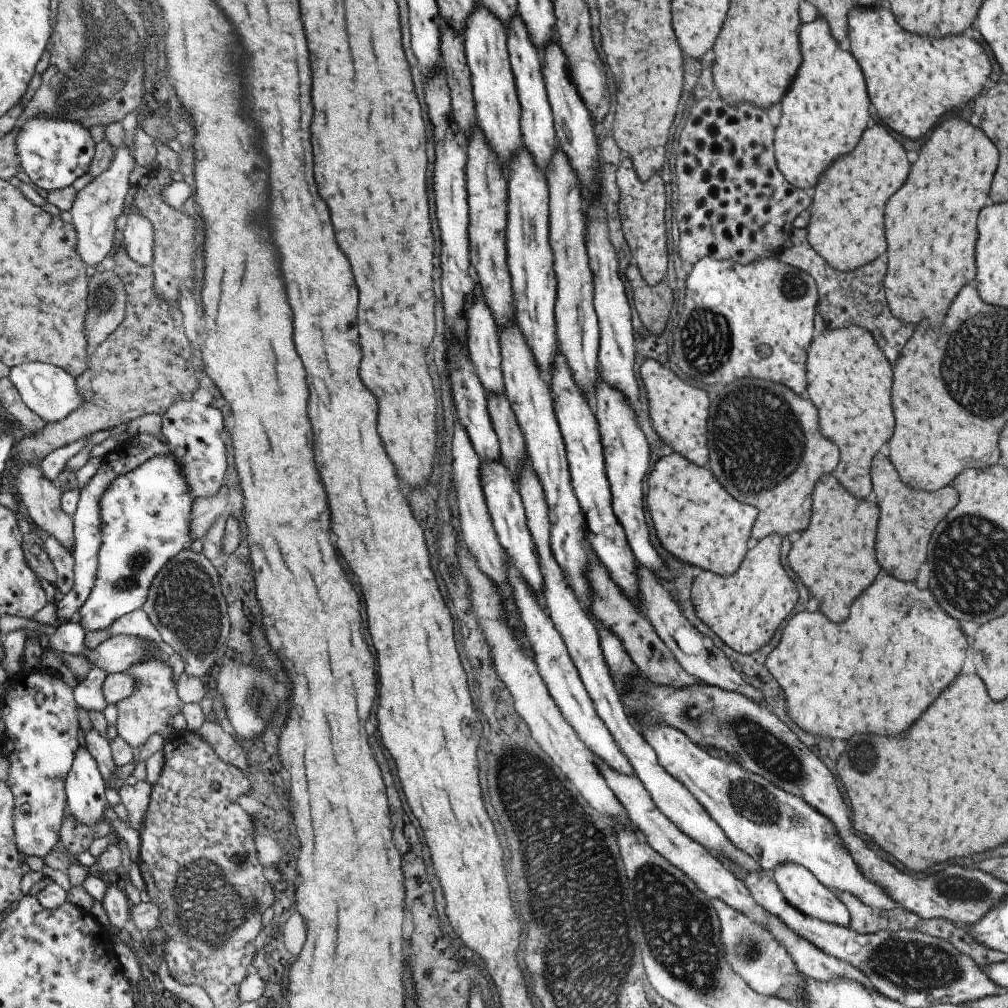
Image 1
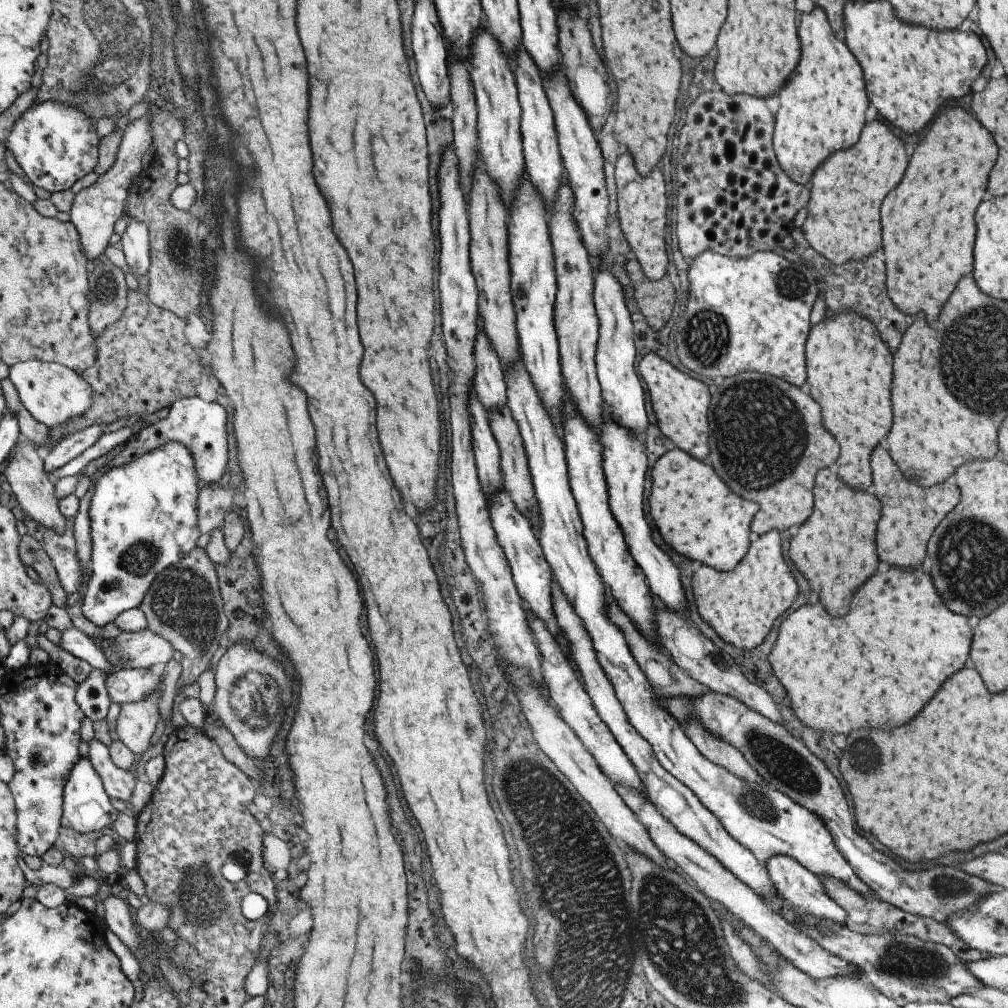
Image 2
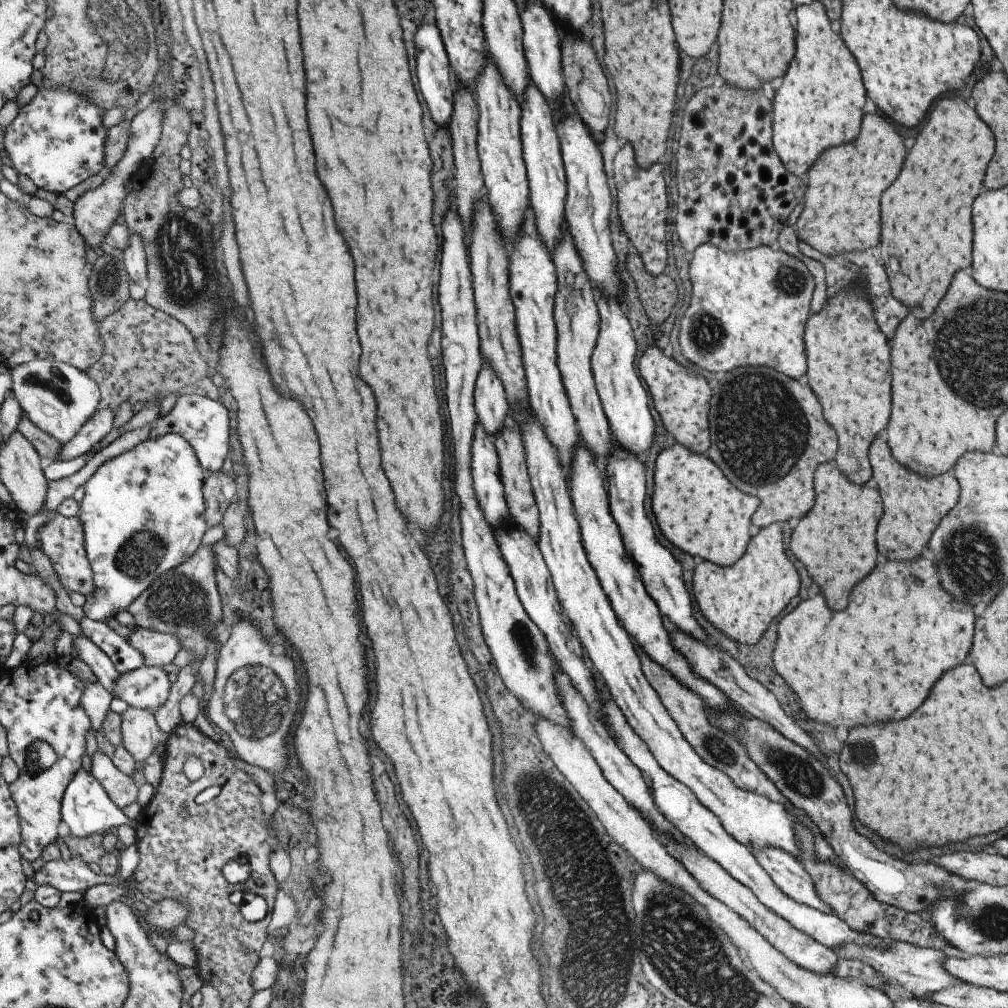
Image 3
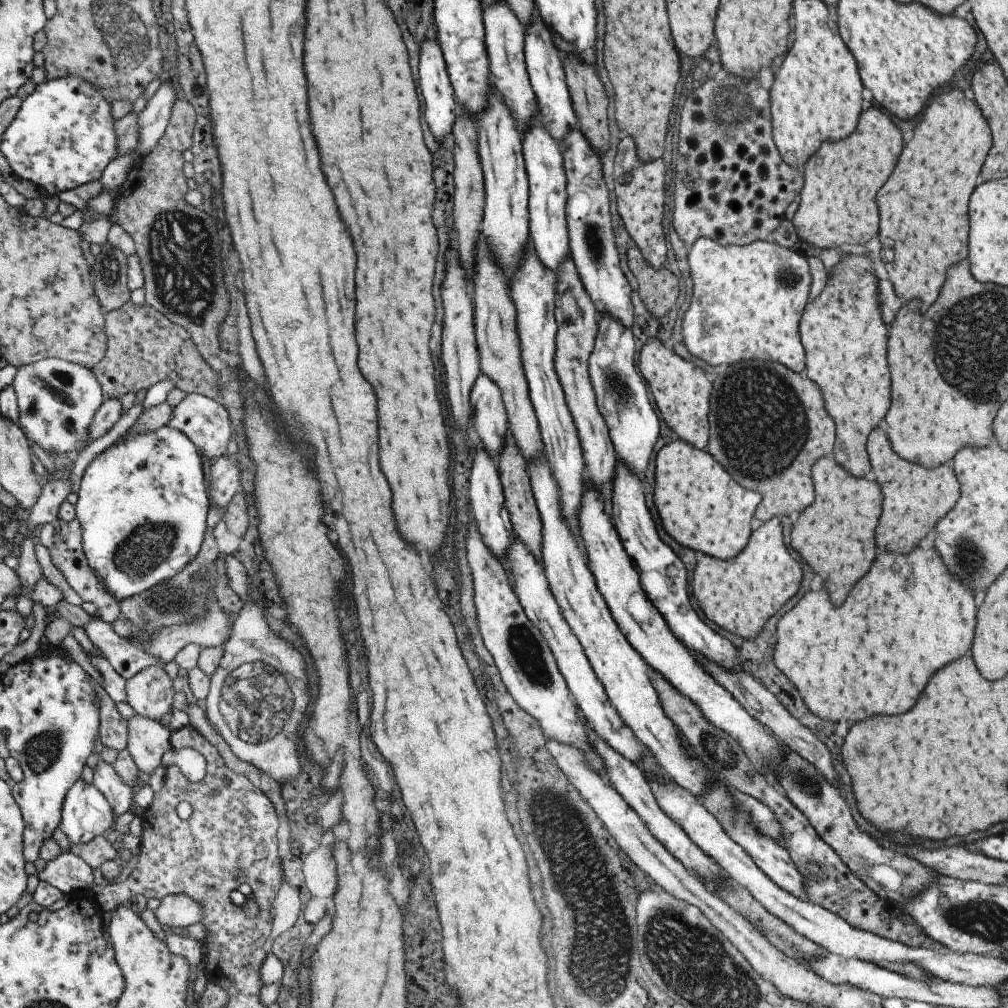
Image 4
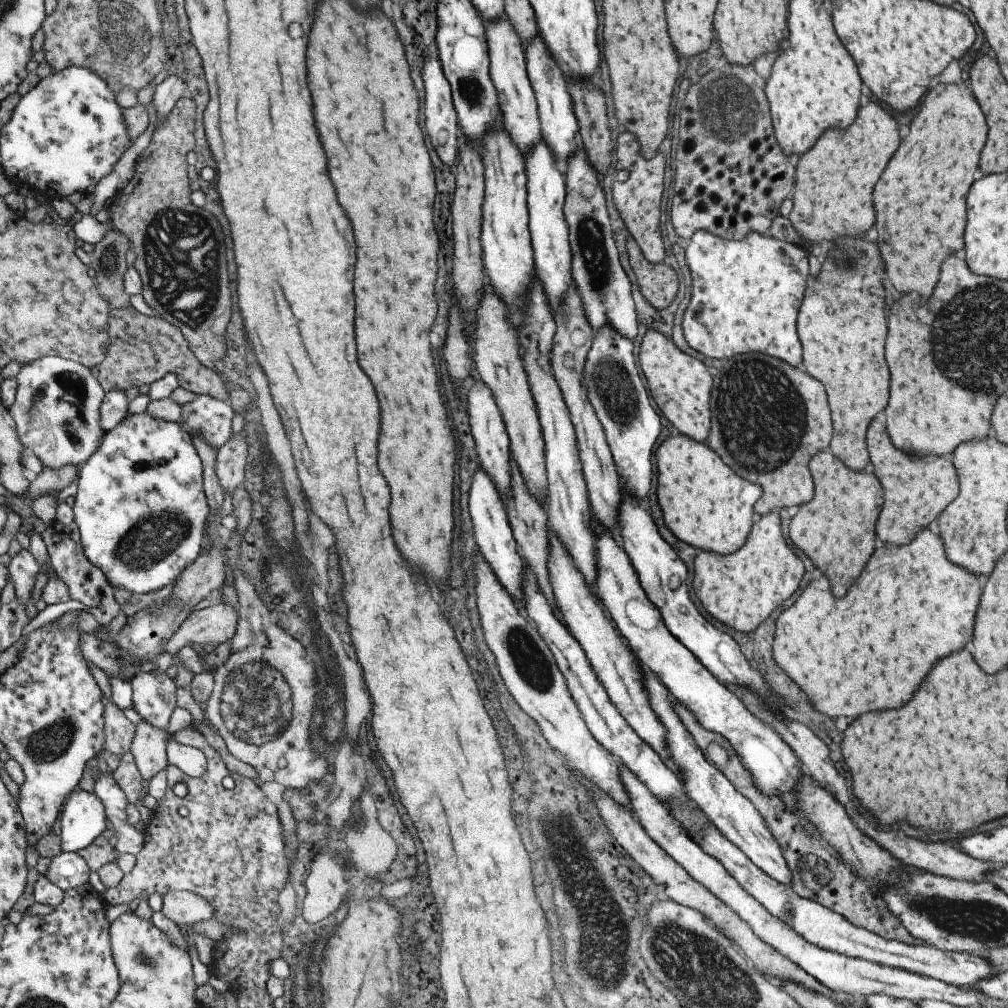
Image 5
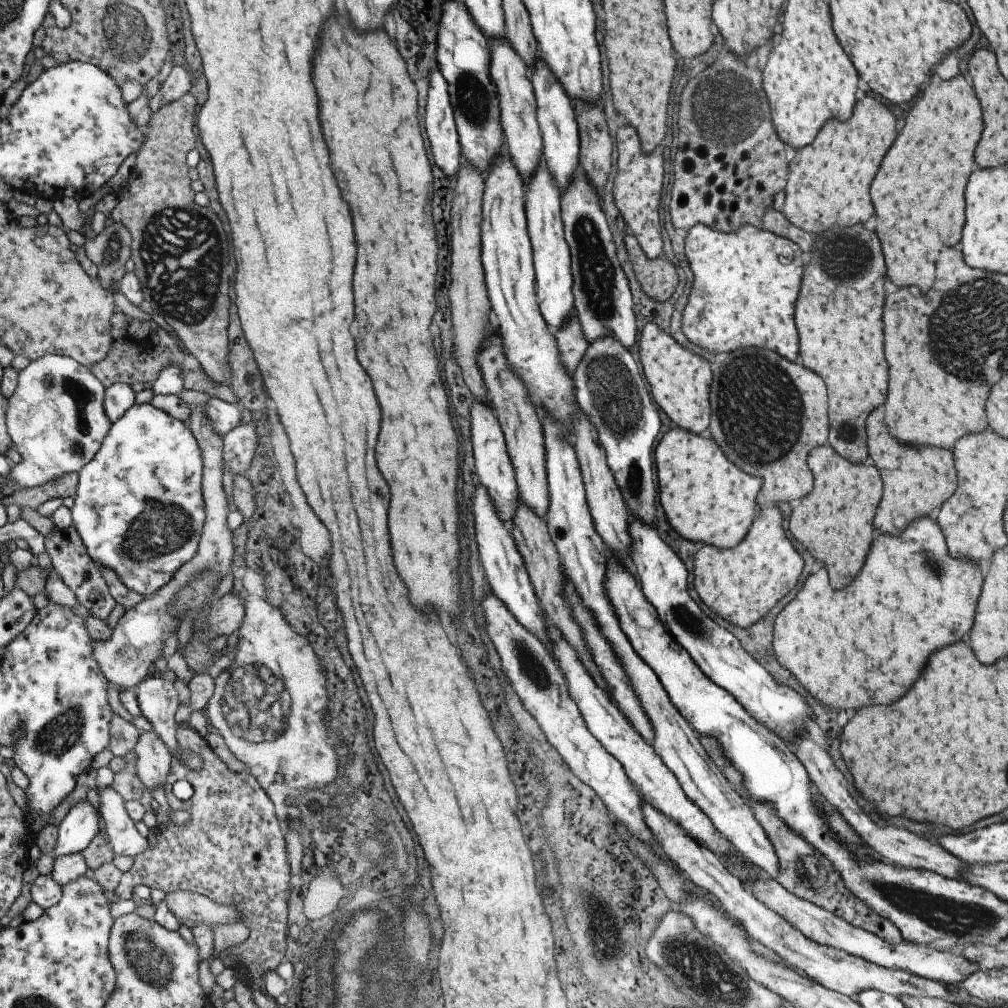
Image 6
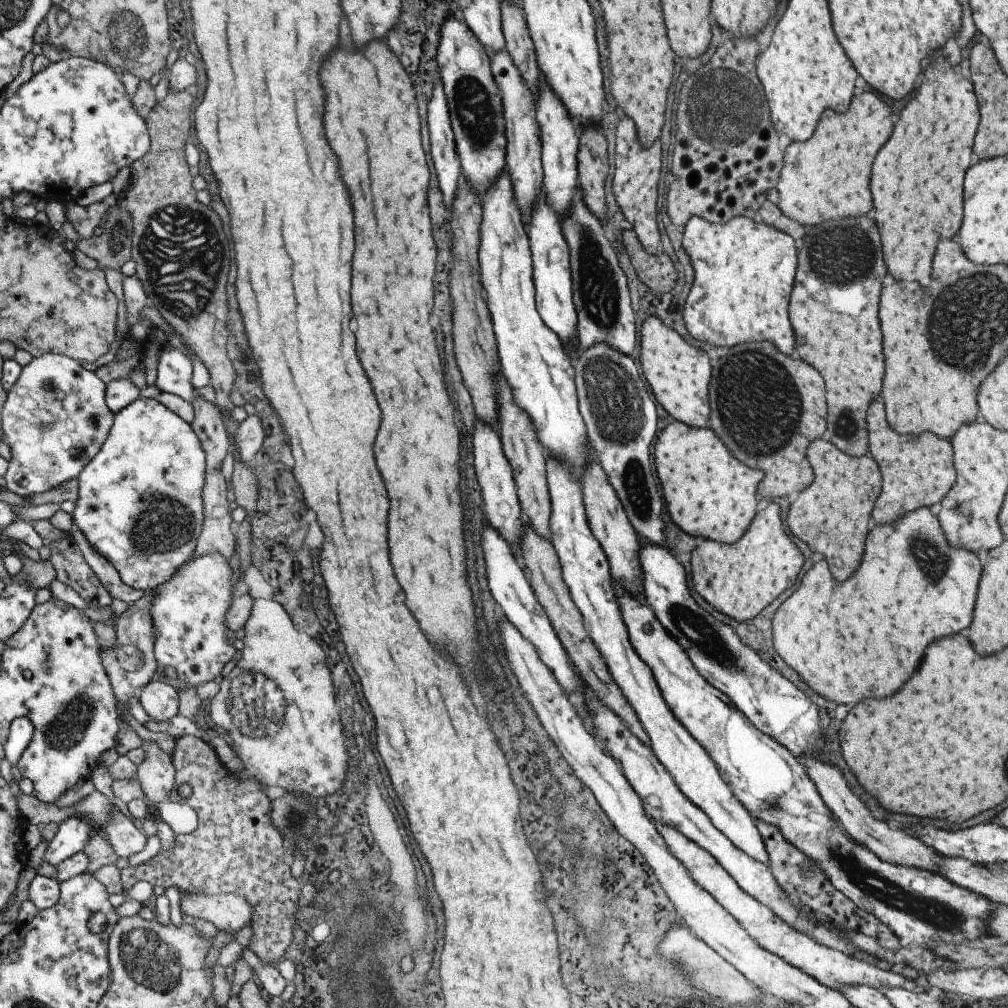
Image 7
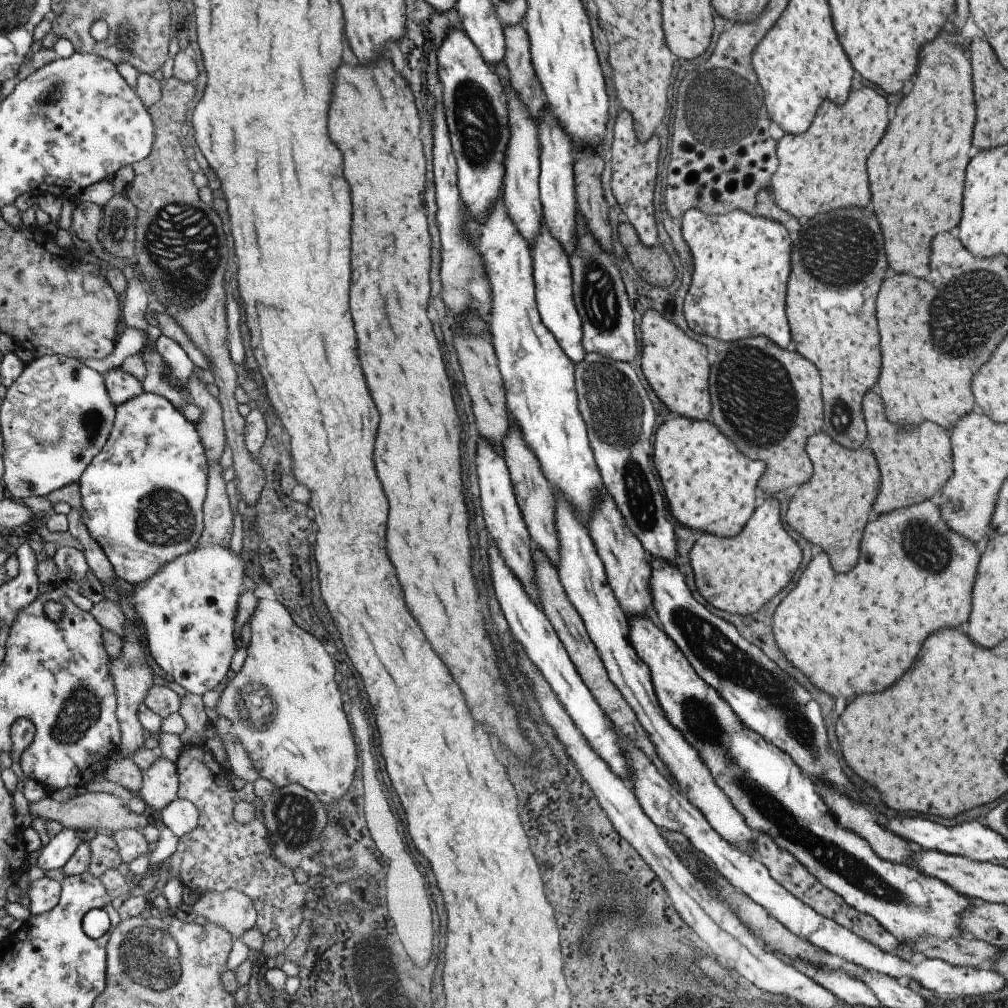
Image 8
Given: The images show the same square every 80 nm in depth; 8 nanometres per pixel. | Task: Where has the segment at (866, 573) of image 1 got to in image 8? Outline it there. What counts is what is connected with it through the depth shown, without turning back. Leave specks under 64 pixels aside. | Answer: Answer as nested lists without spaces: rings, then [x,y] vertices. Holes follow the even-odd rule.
[[[825,433],[809,438],[807,456],[813,464],[813,476],[793,494],[785,520],[807,542],[819,546],[829,556],[831,568],[843,574],[855,566],[859,556],[859,538],[879,490],[877,464],[869,450],[845,450]]]

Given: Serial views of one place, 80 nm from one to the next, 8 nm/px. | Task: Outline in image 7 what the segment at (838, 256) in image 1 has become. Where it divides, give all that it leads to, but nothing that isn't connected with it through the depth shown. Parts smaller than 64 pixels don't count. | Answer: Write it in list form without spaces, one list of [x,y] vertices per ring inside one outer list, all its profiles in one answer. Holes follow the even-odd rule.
[[[863,92],[851,98],[851,106],[845,114],[835,114],[831,110],[824,110],[817,121],[813,134],[802,143],[791,142],[782,158],[782,169],[777,184],[777,206],[779,210],[791,220],[804,227],[812,227],[821,221],[837,220],[847,216],[865,216],[871,210],[871,196],[869,196],[869,168],[871,162],[881,148],[881,144],[891,134],[891,110],[885,106],[871,92]]]

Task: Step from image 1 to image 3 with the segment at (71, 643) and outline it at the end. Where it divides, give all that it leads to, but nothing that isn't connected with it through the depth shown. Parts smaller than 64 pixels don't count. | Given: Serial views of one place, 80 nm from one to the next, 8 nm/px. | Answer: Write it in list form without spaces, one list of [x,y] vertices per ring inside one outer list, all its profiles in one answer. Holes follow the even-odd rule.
[[[82,634],[73,635],[72,644],[76,657],[91,669],[98,683],[110,692],[113,682],[119,676],[113,668],[111,660],[107,658],[107,655],[102,650],[99,650],[95,644]]]

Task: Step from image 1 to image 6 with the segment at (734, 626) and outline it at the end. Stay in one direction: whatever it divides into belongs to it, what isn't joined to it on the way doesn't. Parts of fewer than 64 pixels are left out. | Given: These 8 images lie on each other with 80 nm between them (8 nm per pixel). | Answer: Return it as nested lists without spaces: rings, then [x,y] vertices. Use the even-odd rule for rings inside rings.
[[[763,508],[763,512],[753,520],[744,539],[730,549],[713,548],[703,545],[693,555],[693,588],[699,600],[712,610],[715,615],[725,619],[739,628],[747,628],[763,618],[772,606],[775,606],[789,590],[795,588],[803,562],[801,556],[793,550],[791,542],[785,538],[781,530],[781,514],[777,508]]]

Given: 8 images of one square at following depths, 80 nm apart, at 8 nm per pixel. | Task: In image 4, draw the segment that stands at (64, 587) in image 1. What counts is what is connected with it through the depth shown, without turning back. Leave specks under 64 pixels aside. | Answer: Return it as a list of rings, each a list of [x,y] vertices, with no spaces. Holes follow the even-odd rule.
[[[56,516],[51,522],[41,526],[38,541],[47,549],[53,566],[61,572],[67,584],[78,594],[82,601],[92,602],[96,606],[95,618],[110,623],[121,615],[118,602],[111,594],[108,594],[95,573],[88,567],[82,549],[80,524],[75,519],[65,522]]]

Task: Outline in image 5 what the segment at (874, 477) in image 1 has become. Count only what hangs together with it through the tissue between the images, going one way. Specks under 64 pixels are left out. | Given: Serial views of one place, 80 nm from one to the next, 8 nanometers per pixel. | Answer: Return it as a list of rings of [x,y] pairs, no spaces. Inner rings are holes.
[[[871,420],[867,428],[867,452],[873,474],[883,486],[883,506],[875,524],[875,534],[881,542],[901,546],[910,543],[922,528],[935,520],[957,496],[958,478],[952,462],[933,456],[907,456],[895,450],[881,422]]]

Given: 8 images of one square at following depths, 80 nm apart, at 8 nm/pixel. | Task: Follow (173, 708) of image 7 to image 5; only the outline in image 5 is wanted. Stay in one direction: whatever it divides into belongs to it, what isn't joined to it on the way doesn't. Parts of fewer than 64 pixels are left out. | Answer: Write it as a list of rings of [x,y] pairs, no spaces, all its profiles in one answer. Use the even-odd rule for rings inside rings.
[[[165,671],[141,672],[130,678],[132,708],[154,726],[165,729],[175,708],[175,684]],[[168,734],[168,745],[166,748],[166,764],[173,765],[183,774],[191,778],[199,778],[206,769],[206,758],[195,748],[177,744]]]

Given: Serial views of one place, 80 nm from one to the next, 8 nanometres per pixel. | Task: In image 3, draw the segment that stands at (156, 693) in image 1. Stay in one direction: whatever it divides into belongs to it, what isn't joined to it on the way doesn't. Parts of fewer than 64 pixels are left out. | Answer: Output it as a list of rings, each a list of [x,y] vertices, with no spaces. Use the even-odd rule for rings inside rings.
[[[128,707],[120,717],[122,745],[137,762],[145,765],[152,760],[151,754],[159,742],[165,746],[167,734],[157,729],[151,710]]]

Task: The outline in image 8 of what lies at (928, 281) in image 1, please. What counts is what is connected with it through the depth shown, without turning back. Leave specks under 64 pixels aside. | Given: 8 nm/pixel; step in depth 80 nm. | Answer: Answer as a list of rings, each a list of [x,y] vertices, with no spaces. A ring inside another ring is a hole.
[[[940,34],[929,44],[921,48],[921,58],[915,74],[915,84],[909,94],[897,106],[893,120],[889,122],[881,142],[873,148],[871,156],[867,158],[867,174],[869,174],[869,190],[871,200],[867,210],[877,216],[881,226],[883,244],[887,264],[895,274],[909,274],[915,278],[927,278],[929,270],[929,244],[931,238],[939,232],[949,232],[957,226],[961,216],[961,188],[963,188],[963,170],[969,162],[967,150],[971,148],[971,128],[975,120],[975,106],[973,106],[973,92],[971,92],[970,61],[959,50],[961,39],[956,45],[945,42],[946,34]]]

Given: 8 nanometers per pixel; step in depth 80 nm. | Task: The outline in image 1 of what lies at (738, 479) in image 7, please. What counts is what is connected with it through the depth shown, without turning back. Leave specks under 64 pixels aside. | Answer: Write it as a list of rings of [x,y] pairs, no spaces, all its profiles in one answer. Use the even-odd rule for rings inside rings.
[[[673,452],[657,459],[650,471],[648,490],[645,496],[647,519],[652,524],[660,545],[669,554],[681,562],[719,576],[729,576],[737,570],[748,551],[747,538],[750,537],[750,530],[758,513],[754,506],[739,504],[719,486],[707,468],[695,466],[680,454]]]

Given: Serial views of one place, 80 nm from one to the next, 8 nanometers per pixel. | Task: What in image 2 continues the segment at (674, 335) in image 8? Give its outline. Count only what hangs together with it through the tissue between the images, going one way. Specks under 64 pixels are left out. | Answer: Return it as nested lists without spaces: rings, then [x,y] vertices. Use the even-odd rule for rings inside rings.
[[[647,354],[637,364],[637,372],[649,392],[649,402],[655,415],[658,431],[671,442],[673,448],[682,450],[691,458],[703,461],[708,455],[707,406],[709,394],[701,382],[681,374],[671,364],[663,362],[661,354]]]

